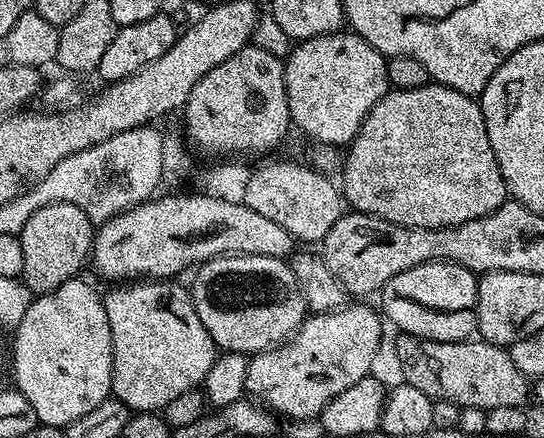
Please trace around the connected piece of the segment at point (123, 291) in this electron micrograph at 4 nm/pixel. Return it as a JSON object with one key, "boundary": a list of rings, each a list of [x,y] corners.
{"boundary":[[[170,279],[122,283],[104,297],[112,335],[110,387],[113,396],[135,413],[165,410],[176,395],[198,389],[214,366],[216,346],[196,315],[191,290],[174,284],[178,283]]]}

